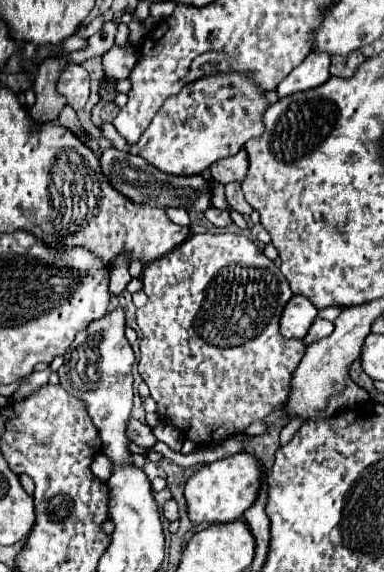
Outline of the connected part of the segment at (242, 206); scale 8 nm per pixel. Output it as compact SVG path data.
M239 181L225 185L225 197L227 197L227 203L229 203L235 211L239 211L241 215L251 215L251 213L253 213L253 207L251 207L251 205L245 201L245 197L243 197L241 183L239 183Z

